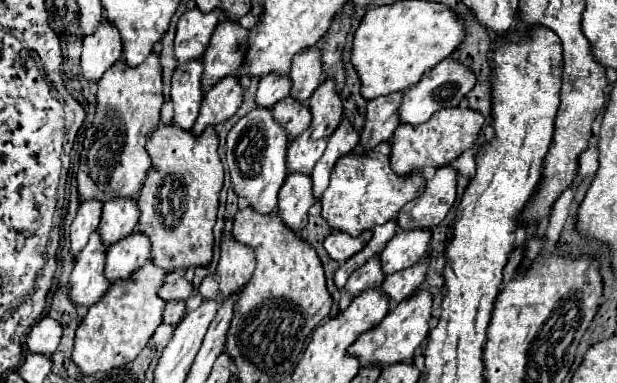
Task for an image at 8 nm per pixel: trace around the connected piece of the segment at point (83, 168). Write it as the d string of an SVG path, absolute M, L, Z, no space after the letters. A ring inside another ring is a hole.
M151 54L143 64L129 68L125 62L117 62L97 82L97 110L91 126L85 130L83 152L77 170L79 202L109 198L137 198L149 172L151 160L145 152L149 134L159 122L163 106L163 84L159 56Z

